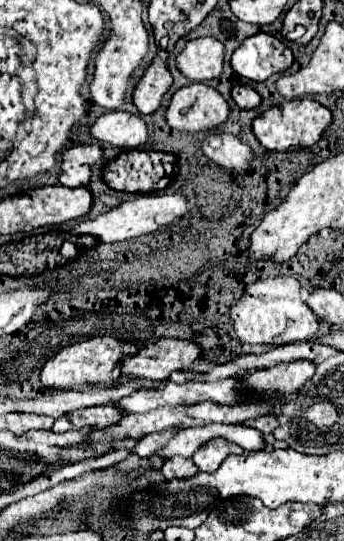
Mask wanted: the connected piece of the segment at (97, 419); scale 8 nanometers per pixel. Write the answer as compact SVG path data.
M89 406L83 410L71 410L65 416L71 422L73 430L81 430L83 426L105 428L121 420L121 410L115 406Z

